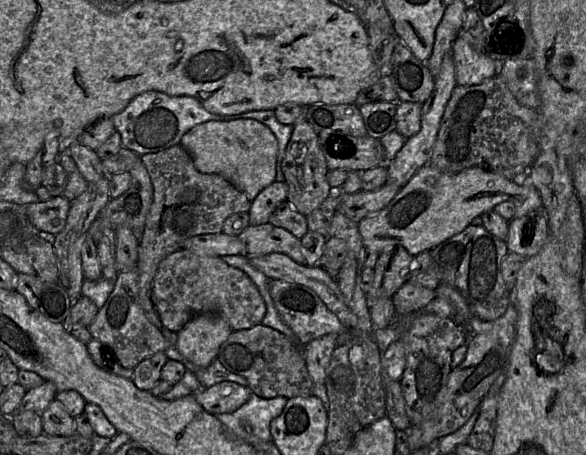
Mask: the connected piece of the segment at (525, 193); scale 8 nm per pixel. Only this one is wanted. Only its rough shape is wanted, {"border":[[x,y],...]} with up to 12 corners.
{"border":[[428,163],[362,219],[364,247],[417,256],[503,201],[542,207],[531,183]]}

